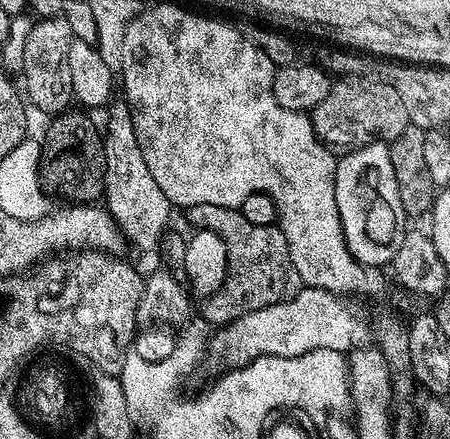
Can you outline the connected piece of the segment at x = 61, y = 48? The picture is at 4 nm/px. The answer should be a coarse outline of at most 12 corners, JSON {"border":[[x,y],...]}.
{"border":[[38,18],[23,52],[28,102],[56,117],[74,102],[74,35]]}

